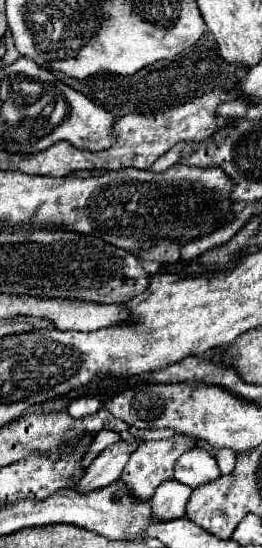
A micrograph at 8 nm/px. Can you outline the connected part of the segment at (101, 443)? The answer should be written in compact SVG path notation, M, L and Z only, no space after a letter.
M102 430L100 431L89 448L89 452L85 454L81 465L87 468L92 461L101 453L107 446L119 442L121 439L119 435L113 431Z

